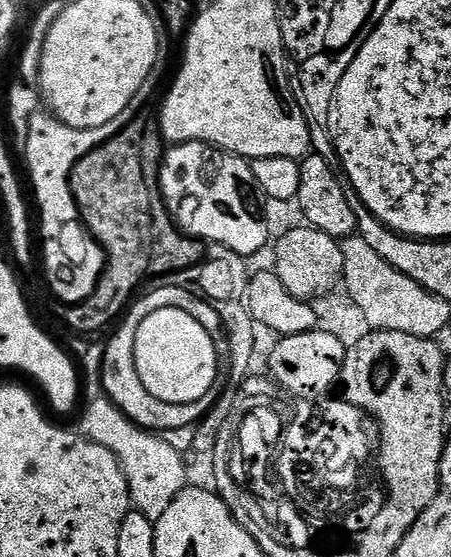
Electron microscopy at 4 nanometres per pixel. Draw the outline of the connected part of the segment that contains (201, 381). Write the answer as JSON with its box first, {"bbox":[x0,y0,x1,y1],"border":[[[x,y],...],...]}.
{"bbox":[134,309,218,405],"border":[[[159,309],[154,311],[138,327],[138,335],[134,339],[134,359],[138,367],[138,375],[142,375],[142,383],[146,383],[146,391],[154,395],[157,401],[165,401],[171,405],[185,405],[202,399],[212,390],[212,384],[218,380],[216,373],[217,342],[208,334],[206,327],[198,323],[188,314],[187,309]]]}

